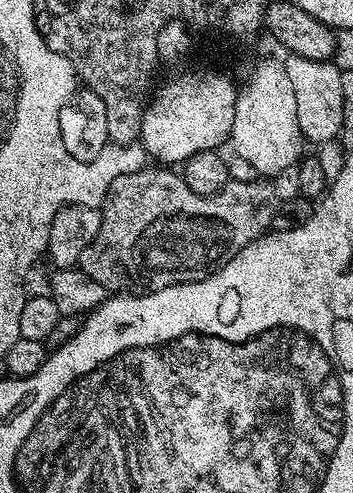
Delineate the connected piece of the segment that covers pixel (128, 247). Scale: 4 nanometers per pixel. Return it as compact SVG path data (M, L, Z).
M151 165L141 171L125 170L110 185L100 211L98 237L82 252L78 267L109 293L125 289L161 291L170 285L193 283L215 275L221 263L228 263L246 245L259 239L272 226L278 200L271 182L253 178L253 183L240 179L230 181L216 195L199 195L186 185L183 174L164 165Z

